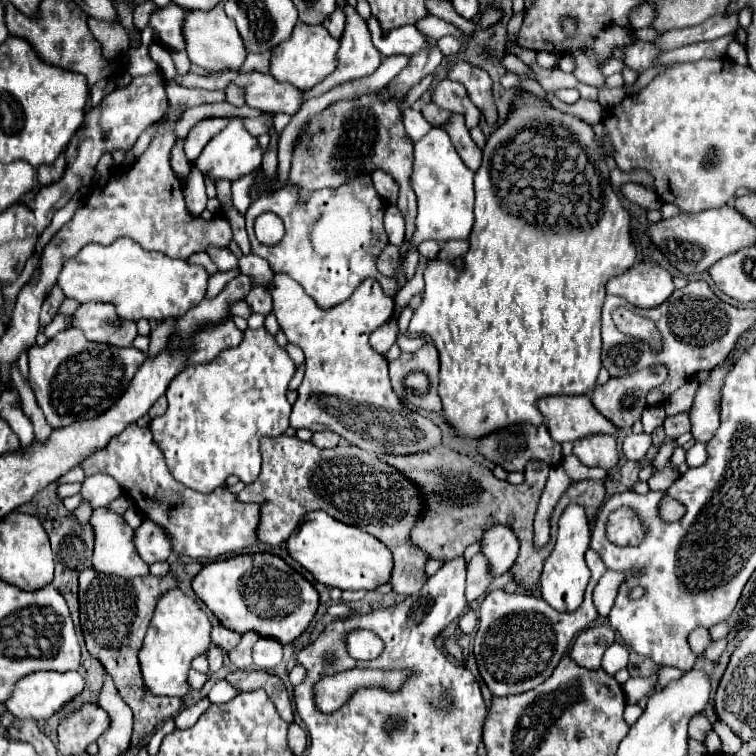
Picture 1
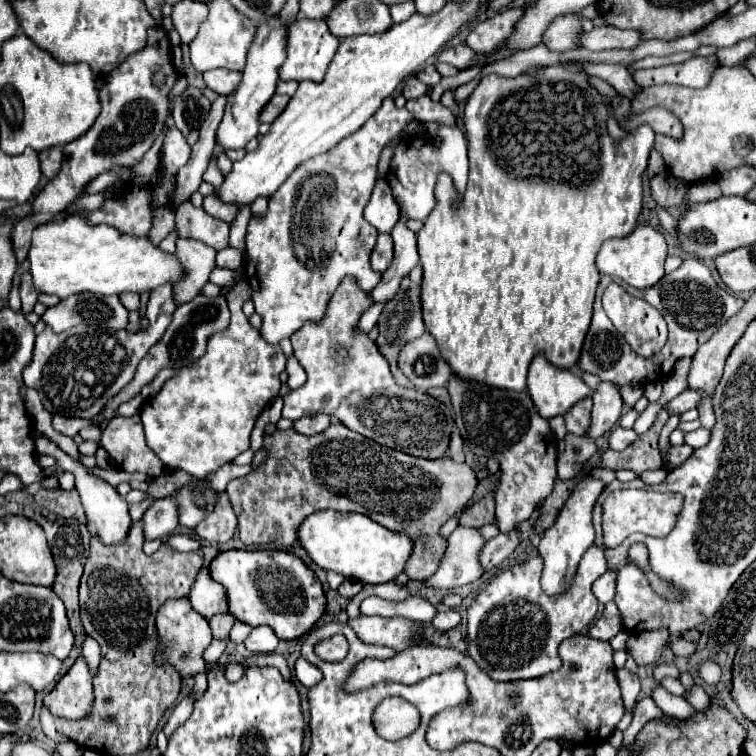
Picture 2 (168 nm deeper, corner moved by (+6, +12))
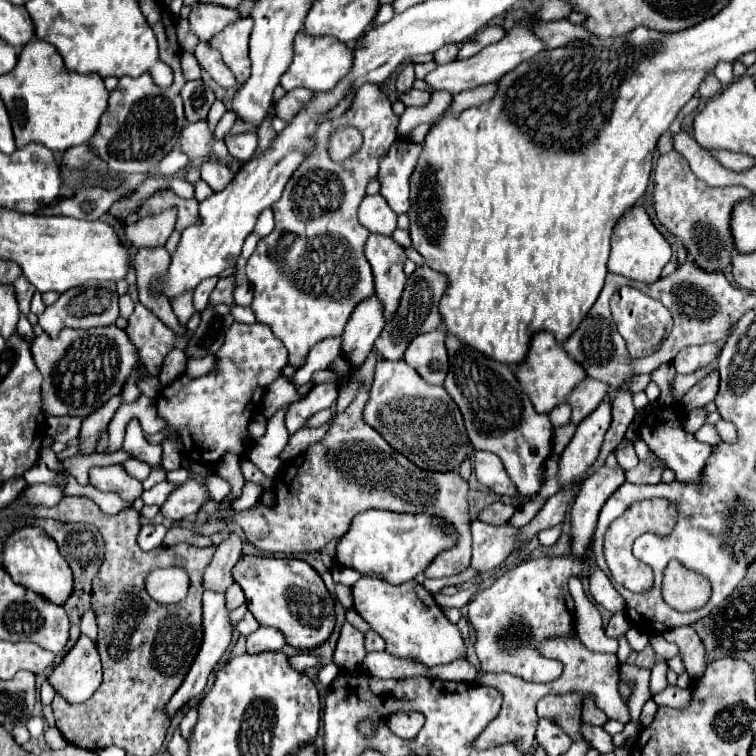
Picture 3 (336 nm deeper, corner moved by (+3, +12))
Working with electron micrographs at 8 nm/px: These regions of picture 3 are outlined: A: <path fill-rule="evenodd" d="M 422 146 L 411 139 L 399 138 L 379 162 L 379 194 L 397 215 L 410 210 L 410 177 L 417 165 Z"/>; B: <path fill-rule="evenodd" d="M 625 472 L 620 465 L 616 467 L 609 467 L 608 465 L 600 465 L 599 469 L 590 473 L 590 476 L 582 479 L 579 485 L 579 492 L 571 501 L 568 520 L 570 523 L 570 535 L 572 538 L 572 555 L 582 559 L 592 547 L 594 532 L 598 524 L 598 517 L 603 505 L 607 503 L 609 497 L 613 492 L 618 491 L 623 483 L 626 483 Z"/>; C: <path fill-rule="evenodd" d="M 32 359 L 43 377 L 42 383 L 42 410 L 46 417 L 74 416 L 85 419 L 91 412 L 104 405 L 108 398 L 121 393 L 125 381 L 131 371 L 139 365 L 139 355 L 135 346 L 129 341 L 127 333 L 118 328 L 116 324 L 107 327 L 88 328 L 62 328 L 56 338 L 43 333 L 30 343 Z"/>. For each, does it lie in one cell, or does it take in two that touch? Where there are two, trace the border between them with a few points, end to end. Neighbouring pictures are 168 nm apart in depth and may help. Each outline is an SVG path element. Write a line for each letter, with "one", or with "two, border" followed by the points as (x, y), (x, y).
A: one
B: one
C: one

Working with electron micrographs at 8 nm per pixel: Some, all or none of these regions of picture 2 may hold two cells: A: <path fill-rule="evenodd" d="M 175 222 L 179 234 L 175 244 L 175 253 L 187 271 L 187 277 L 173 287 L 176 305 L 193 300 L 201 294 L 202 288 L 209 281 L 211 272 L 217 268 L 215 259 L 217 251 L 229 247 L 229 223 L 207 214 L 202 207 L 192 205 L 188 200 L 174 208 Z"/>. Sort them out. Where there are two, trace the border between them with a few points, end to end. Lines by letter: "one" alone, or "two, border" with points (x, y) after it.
A: two, border (179, 237), (198, 239), (217, 250)

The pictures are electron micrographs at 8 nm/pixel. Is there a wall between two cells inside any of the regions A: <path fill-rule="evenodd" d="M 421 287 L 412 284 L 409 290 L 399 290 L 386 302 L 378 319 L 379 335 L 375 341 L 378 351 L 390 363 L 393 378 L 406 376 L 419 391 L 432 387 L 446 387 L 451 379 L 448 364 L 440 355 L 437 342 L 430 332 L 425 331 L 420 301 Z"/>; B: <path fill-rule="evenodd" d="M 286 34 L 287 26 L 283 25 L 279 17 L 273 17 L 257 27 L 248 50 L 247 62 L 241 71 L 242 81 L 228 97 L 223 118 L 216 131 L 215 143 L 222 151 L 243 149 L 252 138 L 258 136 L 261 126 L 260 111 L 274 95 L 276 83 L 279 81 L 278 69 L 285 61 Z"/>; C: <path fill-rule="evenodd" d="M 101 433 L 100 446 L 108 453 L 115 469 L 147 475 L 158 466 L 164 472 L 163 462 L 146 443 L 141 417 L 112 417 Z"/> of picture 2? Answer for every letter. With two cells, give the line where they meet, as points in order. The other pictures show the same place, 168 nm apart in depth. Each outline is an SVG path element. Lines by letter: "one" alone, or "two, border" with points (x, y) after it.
A: two, border (424, 330), (417, 337), (410, 339), (396, 356), (396, 365), (404, 375)
B: one
C: one

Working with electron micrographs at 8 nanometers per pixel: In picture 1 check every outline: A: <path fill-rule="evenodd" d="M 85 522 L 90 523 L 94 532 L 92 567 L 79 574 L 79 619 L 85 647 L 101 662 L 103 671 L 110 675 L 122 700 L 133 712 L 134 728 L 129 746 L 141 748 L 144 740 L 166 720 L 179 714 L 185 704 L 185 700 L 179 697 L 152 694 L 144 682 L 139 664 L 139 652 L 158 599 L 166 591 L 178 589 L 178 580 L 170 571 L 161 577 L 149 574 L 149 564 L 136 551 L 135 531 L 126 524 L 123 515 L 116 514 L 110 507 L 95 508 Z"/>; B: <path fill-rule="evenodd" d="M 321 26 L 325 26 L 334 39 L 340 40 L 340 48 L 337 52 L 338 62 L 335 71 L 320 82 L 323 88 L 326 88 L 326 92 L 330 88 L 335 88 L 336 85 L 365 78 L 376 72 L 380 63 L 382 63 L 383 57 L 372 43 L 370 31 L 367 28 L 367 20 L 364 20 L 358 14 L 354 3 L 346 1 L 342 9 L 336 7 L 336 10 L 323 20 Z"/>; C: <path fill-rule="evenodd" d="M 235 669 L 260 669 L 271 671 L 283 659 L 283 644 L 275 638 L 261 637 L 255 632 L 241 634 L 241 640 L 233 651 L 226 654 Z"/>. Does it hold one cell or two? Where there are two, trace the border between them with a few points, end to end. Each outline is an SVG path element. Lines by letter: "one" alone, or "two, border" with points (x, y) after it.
A: two, border (92, 566), (98, 572), (119, 575), (122, 578), (133, 578), (148, 573)
B: two, border (340, 9), (345, 16), (340, 38)
C: two, border (261, 637), (253, 645), (251, 651), (254, 667)

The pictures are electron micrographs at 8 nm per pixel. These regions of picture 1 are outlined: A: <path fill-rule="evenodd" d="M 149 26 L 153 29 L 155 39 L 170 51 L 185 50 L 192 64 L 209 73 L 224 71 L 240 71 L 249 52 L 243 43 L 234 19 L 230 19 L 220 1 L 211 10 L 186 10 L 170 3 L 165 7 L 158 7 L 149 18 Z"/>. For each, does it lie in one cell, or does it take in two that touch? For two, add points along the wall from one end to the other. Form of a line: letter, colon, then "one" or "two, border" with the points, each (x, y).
A: two, border (190, 11), (182, 21), (185, 49)

